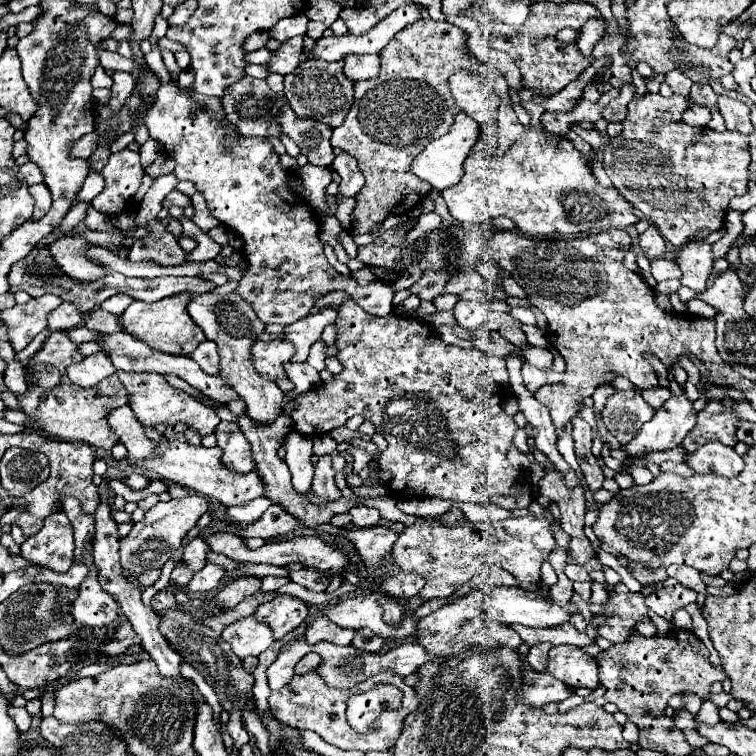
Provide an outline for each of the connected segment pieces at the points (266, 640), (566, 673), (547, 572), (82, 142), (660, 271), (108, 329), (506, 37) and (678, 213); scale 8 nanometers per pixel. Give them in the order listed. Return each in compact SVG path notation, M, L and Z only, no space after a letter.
M248 615L248 617L228 625L222 631L222 639L226 643L230 643L232 651L240 659L244 659L248 655L260 655L274 643L272 629L268 629L268 625L264 625L262 621L256 621L254 615Z
M558 645L550 649L548 673L572 687L596 689L600 685L596 657L572 645Z
M544 562L541 566L541 582L546 585L554 585L557 583L558 577L550 563Z
M92 131L92 133L84 135L82 139L78 139L78 141L74 141L74 143L70 145L70 155L74 155L76 159L90 157L90 155L92 155L92 151L94 151L96 141L98 141L98 133L96 133L96 131Z
M652 259L652 261L650 261L650 271L652 271L652 277L654 277L656 281L680 279L680 277L682 277L680 267L678 267L672 259Z
M94 309L92 313L88 313L86 327L99 333L114 333L120 329L118 317L104 311L104 309Z
M540 1L538 5L532 7L532 13L524 25L514 27L499 22L497 25L498 42L492 47L498 45L498 51L514 59L516 67L522 73L522 83L526 89L532 89L534 93L542 93L542 95L554 95L560 89L564 89L570 81L574 81L590 65L590 61L580 53L578 47L558 43L554 39L556 33L564 27L572 27L580 31L584 23L596 15L600 15L600 11L594 5L584 3L584 1L570 1L570 3Z
M648 93L632 101L632 121L624 121L624 131L608 139L604 147L604 169L612 179L612 185L620 195L634 205L652 225L658 227L660 235L674 247L706 239L710 233L724 225L726 211L732 197L740 197L748 191L748 135L740 131L712 131L708 127L690 127L682 123L682 111L688 107L686 97L672 95L662 97L660 93Z

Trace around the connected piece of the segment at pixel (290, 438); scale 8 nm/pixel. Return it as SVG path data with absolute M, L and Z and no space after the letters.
M290 431L282 437L282 447L286 449L286 465L292 473L292 483L298 493L308 493L312 485L314 467L310 461L312 455L312 437L304 437L302 433Z

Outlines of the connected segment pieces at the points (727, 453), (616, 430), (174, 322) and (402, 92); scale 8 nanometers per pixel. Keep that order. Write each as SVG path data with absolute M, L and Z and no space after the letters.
M712 441L690 453L688 465L700 475L716 473L722 477L736 477L744 469L744 457L740 457L734 447Z
M616 389L614 395L608 397L602 415L608 431L620 441L620 445L626 445L640 431L640 427L652 419L654 409L638 391Z
M188 293L164 297L156 303L144 303L144 301L132 301L132 305L120 315L120 325L126 333L132 337L140 337L140 341L146 341L152 349L196 349L200 341L204 341L202 329L192 323L190 315L186 313L186 303L190 301Z
M418 19L400 33L380 51L380 77L374 81L360 81L354 85L354 103L340 127L332 131L332 147L338 147L350 153L358 161L358 169L366 177L364 187L358 193L356 209L352 211L352 231L354 233L368 233L376 225L390 215L408 215L416 205L420 205L422 197L428 195L432 189L426 181L420 181L412 173L412 159L424 151L424 147L432 141L448 133L454 123L454 117L460 113L456 107L454 97L448 89L448 77L454 69L466 67L474 69L480 67L480 61L472 51L468 51L468 35L460 27L448 21L434 21L434 19Z

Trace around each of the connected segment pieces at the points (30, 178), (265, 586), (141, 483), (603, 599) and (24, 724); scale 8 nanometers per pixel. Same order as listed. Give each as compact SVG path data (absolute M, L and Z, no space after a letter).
M34 161L22 165L22 167L20 167L20 173L24 175L24 179L26 179L28 185L36 185L36 183L42 183L42 181L44 181L44 175L40 173L40 167L34 165Z
M267 576L261 579L261 588L263 592L275 591L283 585L289 583L291 580L289 577L282 576Z
M134 473L126 479L126 484L132 490L143 490L149 485L150 479L144 475Z
M592 583L592 597L590 597L592 605L600 605L604 607L608 603L608 593L606 593L606 585L600 583Z
M10 707L8 711L10 711L8 715L12 717L12 721L16 723L16 727L18 727L20 733L24 733L24 731L30 729L30 721L32 721L32 717L28 715L28 711L26 711L24 707Z

